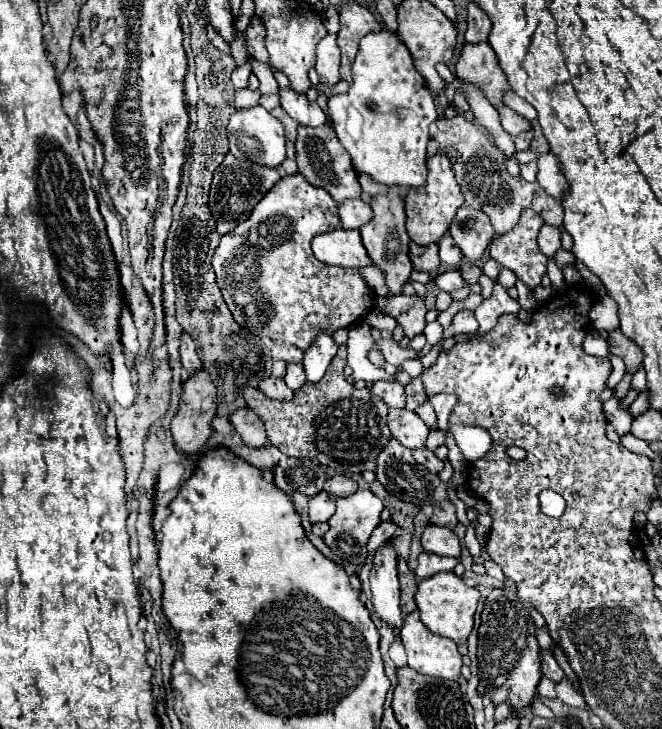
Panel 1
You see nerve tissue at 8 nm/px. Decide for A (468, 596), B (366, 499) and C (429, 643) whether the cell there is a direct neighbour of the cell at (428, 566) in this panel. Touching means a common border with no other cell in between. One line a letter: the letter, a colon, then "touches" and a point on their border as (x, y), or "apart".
A: touches (436, 574)
B: apart
C: apart

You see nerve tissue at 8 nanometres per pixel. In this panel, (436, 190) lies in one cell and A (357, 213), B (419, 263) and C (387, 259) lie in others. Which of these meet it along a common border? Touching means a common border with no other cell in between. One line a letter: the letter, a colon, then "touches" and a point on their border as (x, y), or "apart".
A: apart
B: touches (423, 245)
C: touches (406, 217)

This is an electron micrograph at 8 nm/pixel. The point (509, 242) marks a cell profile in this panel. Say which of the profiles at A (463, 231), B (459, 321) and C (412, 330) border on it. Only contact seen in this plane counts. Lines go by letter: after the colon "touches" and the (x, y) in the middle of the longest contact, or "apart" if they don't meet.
A: touches (489, 245)
B: apart
C: apart

